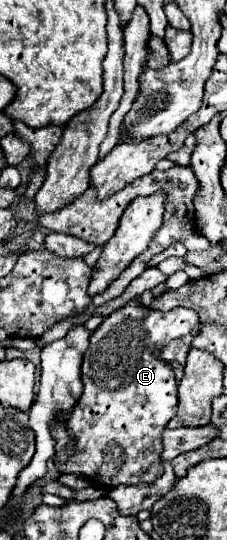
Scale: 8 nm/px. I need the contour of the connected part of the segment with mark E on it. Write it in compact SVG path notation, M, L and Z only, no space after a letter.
M138 299L102 321L84 355L84 393L66 421L76 439L76 455L64 465L56 465L56 469L80 475L106 489L154 483L162 475L162 431L174 417L178 401L172 367L160 359L160 353L172 339L190 335L196 325L198 313L192 309L152 311Z

